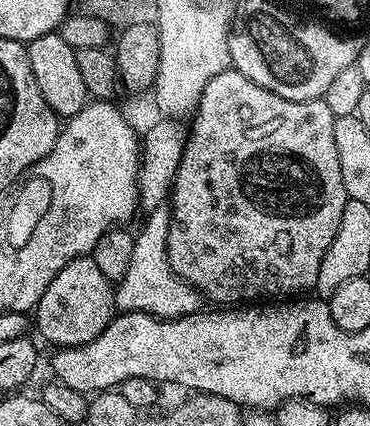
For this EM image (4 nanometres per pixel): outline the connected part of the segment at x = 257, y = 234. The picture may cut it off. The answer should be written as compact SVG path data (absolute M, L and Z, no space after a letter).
M233 69L216 73L216 77L212 77L212 81L204 85L204 93L192 115L194 124L189 124L188 127L186 148L168 200L168 261L185 283L190 284L209 302L210 299L214 302L211 304L238 305L243 301L262 301L267 297L298 297L314 288L316 273L320 273L320 261L324 261L324 253L328 253L328 245L332 245L332 237L336 237L336 229L340 229L340 216L344 213L347 200L344 177L340 177L340 153L336 153L335 118L332 109L328 109L325 98L309 99L303 103L285 99L256 85L256 81Z

